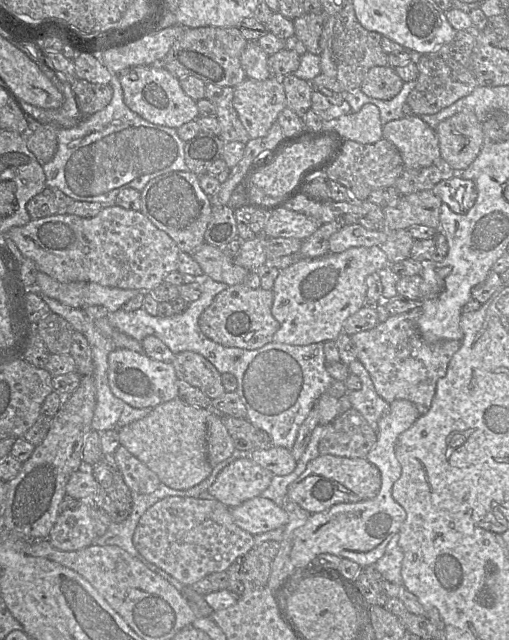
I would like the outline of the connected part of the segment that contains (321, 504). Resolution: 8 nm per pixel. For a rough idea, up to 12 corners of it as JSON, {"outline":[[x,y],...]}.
{"outline":[[319,455],[287,487],[310,514],[374,498],[366,458]]}

